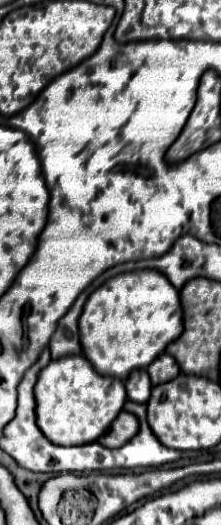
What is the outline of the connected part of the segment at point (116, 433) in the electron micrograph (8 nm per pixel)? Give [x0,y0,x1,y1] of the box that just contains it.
[98,411,140,449]

